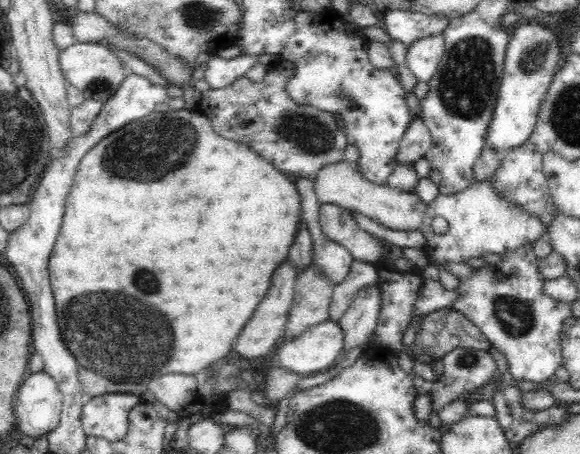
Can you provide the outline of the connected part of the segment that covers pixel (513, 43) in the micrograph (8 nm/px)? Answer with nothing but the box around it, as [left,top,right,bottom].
[488,21,560,154]

